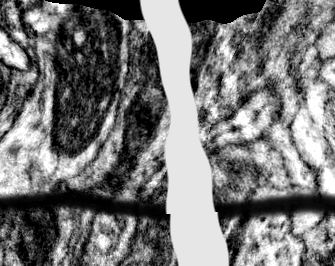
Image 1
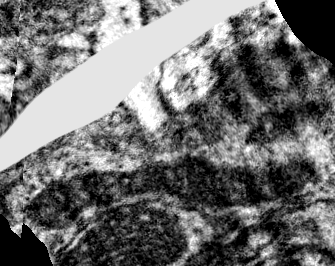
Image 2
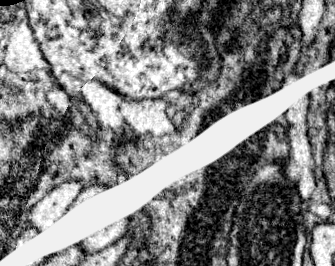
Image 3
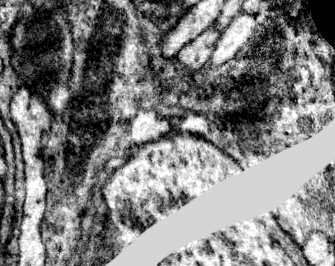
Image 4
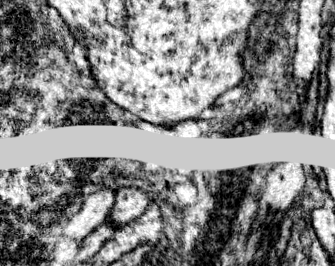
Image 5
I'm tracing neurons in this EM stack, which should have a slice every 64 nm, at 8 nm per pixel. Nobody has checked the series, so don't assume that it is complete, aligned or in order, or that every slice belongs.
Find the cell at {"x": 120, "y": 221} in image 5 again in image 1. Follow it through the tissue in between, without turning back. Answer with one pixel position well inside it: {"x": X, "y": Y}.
{"x": 334, "y": 38}

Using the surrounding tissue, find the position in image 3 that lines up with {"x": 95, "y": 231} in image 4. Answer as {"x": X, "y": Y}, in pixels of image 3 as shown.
{"x": 233, "y": 31}

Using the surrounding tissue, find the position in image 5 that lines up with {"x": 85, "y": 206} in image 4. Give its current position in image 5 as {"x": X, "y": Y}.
{"x": 249, "y": 57}

